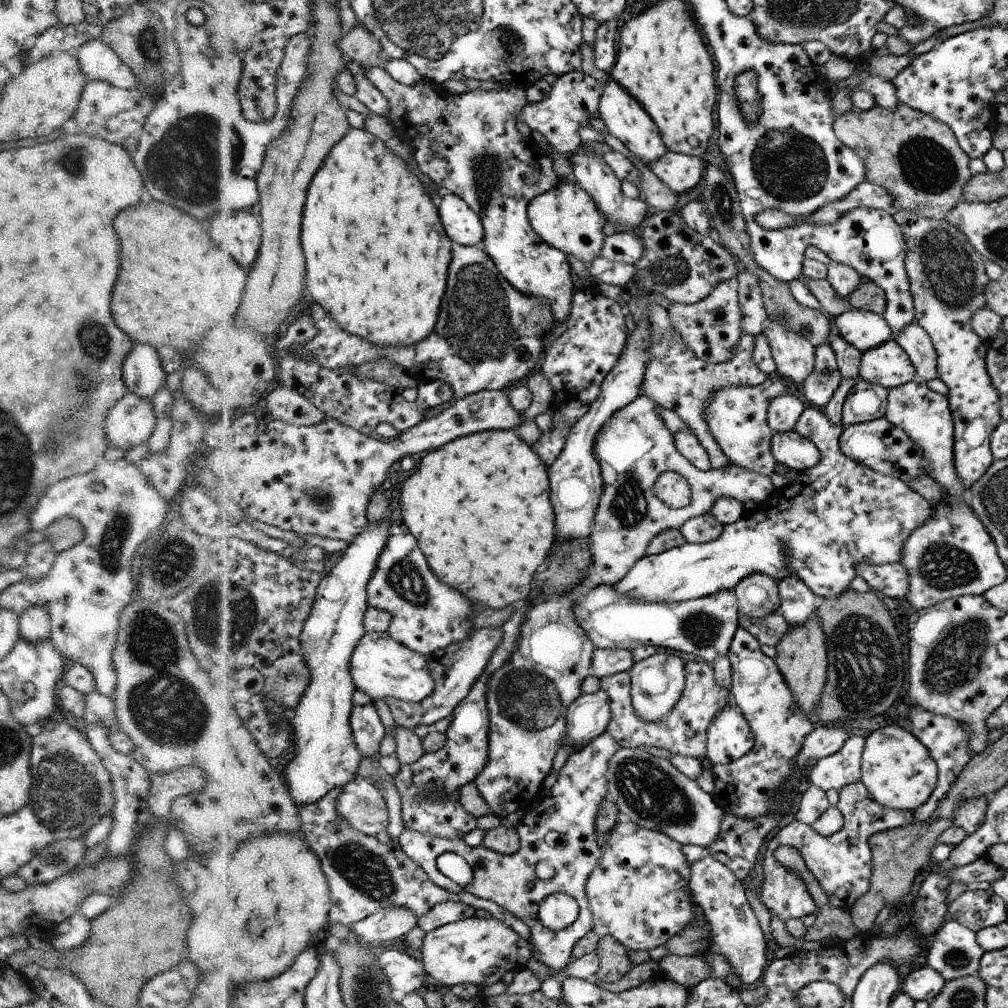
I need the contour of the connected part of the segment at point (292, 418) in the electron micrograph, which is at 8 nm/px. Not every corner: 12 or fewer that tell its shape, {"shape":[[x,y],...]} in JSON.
{"shape":[[283,384],[266,401],[269,412],[293,425],[327,418],[315,402]]}

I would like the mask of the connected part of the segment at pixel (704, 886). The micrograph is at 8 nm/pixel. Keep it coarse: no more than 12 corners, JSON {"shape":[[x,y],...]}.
{"shape":[[705,852],[691,866],[709,949],[750,987],[766,940],[740,878]]}

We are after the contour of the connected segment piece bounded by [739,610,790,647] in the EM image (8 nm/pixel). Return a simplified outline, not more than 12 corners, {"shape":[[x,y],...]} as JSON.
{"shape":[[782,612],[766,618],[739,616],[741,625],[766,646],[777,646],[790,629]]}

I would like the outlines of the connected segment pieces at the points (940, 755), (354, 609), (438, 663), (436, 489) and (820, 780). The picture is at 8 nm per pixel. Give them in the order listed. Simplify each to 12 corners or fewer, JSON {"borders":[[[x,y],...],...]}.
{"borders":[[[912,706],[912,734],[939,763],[939,786],[914,809],[932,822],[971,759],[960,722]],[[368,526],[304,628],[313,676],[291,715],[299,807],[359,777],[352,660],[399,530]],[[502,628],[475,629],[428,662],[434,693],[385,700],[396,728],[454,716],[484,674]],[[512,430],[420,458],[404,529],[476,607],[530,596],[547,464]],[[852,736],[817,760],[810,782],[824,792],[861,782],[866,740]]]}

